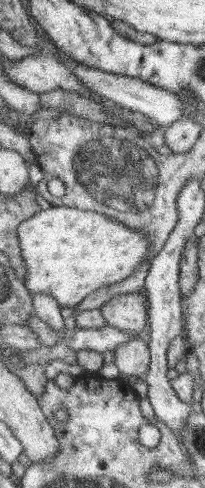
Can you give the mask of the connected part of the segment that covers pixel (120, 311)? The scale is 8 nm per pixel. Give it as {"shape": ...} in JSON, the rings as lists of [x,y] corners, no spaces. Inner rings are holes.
{"shape":[[[140,293],[116,294],[101,311],[108,324],[124,332],[139,333],[147,328],[146,298]]]}

